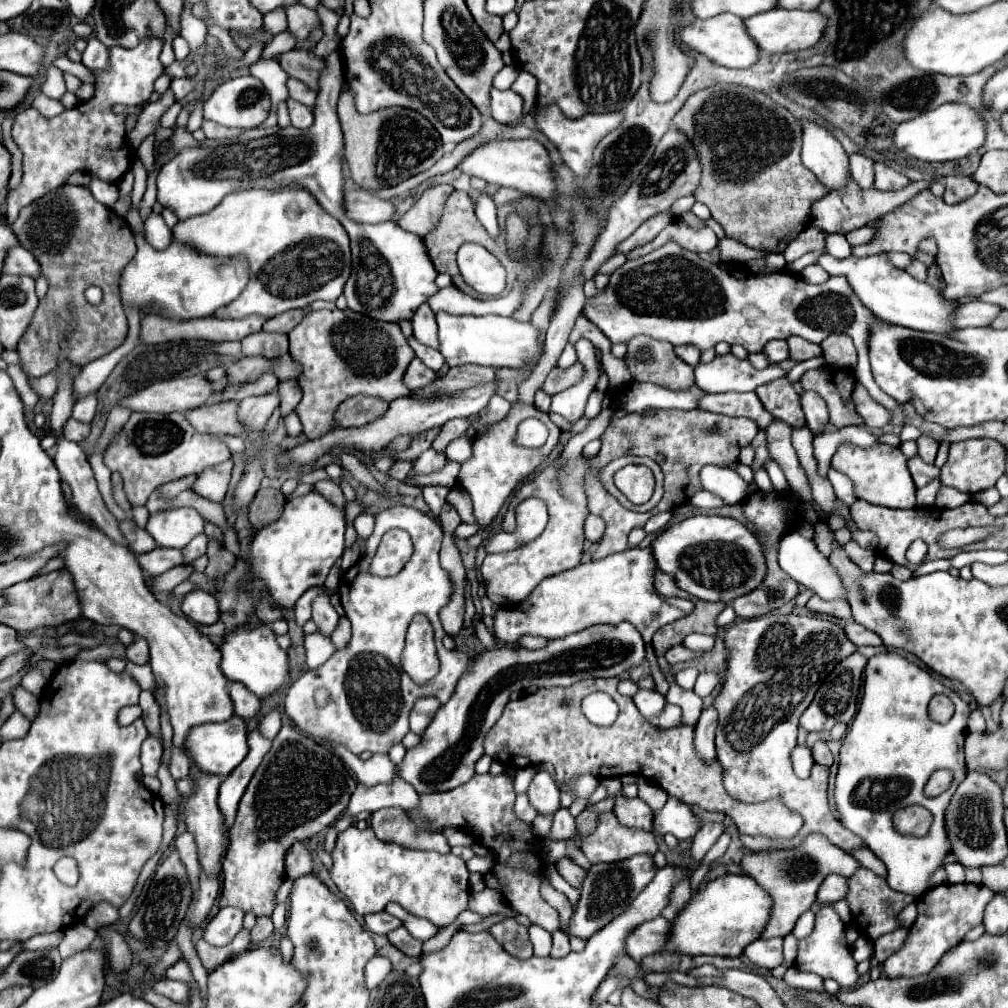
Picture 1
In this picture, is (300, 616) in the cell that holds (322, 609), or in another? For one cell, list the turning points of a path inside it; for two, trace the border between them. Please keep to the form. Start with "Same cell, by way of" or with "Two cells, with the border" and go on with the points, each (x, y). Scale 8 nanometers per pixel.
Two cells, with the border (311, 619), (312, 602), (314, 602), (314, 600), (318, 598), (320, 594), (331, 593)

